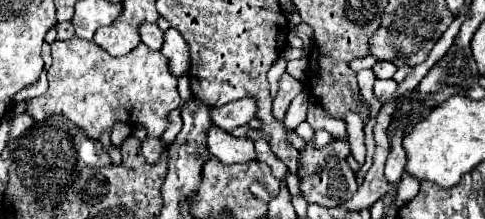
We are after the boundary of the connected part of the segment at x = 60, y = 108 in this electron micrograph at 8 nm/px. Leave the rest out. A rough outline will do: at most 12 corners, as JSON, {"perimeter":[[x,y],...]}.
{"perimeter":[[75,36],[51,44],[33,120],[61,114],[93,140],[143,126],[161,160],[181,104],[161,52],[115,58]]}

